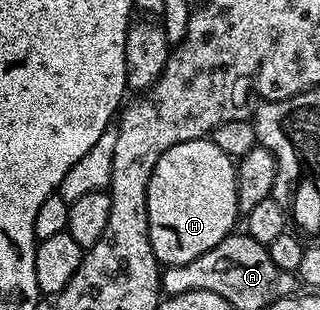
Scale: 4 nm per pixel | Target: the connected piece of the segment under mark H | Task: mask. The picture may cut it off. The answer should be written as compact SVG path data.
M210 139L186 141L169 147L157 159L153 167L153 175L147 188L147 206L149 207L149 239L153 247L153 255L160 266L180 265L197 259L197 255L205 255L221 239L231 236L236 228L235 220L241 217L237 203L236 162L221 147L217 147Z

